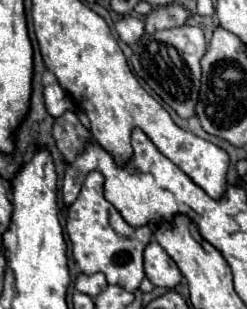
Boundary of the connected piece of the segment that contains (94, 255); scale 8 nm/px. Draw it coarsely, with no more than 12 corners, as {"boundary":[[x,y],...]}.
{"boundary":[[92,171],[68,207],[86,275],[136,291],[152,227],[128,225]]}

